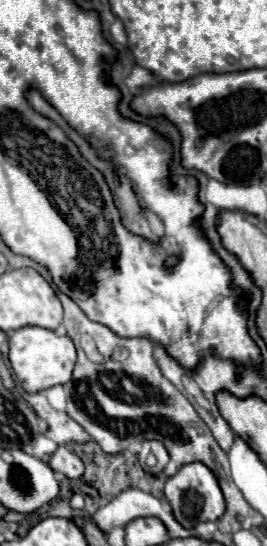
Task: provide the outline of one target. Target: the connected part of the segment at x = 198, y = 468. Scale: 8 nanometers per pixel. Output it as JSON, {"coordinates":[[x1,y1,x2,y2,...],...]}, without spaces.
{"coordinates":[[200,461,188,463,188,465,180,467,176,475,168,477,168,481,166,481,166,497,168,497,170,505,172,505,176,521,180,525,184,525,184,527,196,527,196,523,200,523,200,521,216,521,226,511,224,495,220,491,216,475,212,473,212,469,208,469]]}

